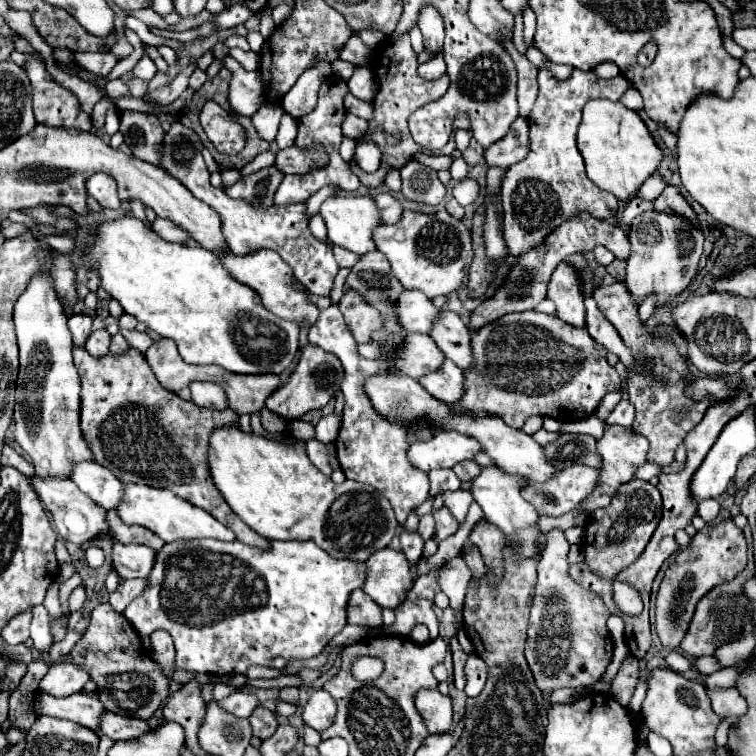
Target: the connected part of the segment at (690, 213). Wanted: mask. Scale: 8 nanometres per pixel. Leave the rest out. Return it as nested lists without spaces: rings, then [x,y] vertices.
[[[674,185],[666,187],[664,193],[658,199],[654,199],[654,209],[662,211],[662,213],[676,213],[676,215],[688,219],[694,227],[700,227],[694,209],[688,205],[688,201],[684,199],[684,195]]]

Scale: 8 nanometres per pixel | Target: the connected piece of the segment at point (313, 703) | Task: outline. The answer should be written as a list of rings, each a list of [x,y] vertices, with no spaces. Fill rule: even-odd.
[[[324,689],[312,693],[312,697],[306,703],[304,713],[302,713],[306,725],[316,731],[328,729],[334,723],[334,715],[336,715],[336,701]]]

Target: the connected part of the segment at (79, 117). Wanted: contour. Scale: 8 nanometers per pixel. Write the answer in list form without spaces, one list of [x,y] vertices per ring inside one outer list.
[[[28,57],[26,73],[32,81],[32,93],[34,93],[34,115],[38,123],[44,123],[48,127],[64,127],[64,129],[76,129],[76,131],[90,131],[92,123],[90,117],[82,111],[78,97],[60,87],[48,73],[42,61]]]

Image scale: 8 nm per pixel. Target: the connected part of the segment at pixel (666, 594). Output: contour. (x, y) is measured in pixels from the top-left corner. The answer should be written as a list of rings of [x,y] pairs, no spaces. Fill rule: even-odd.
[[[732,519],[720,521],[716,527],[698,531],[690,545],[682,549],[664,573],[660,591],[656,597],[656,631],[664,647],[676,649],[684,639],[684,633],[694,615],[696,603],[714,587],[734,579],[746,567],[746,541],[742,529]]]

